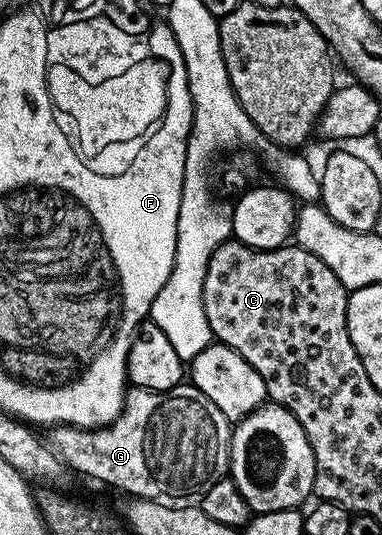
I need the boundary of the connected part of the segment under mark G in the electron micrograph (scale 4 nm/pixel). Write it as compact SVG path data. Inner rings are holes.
M179 384L173 390L130 388L120 416L109 426L81 430L79 426L55 426L49 431L50 446L62 457L71 471L87 474L114 490L123 490L130 498L147 498L150 502L185 508L201 503L202 497L230 469L230 419L193 384Z

